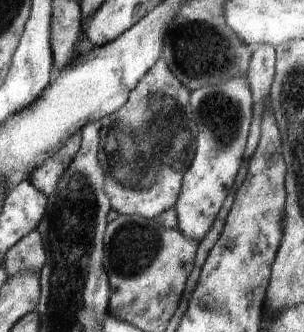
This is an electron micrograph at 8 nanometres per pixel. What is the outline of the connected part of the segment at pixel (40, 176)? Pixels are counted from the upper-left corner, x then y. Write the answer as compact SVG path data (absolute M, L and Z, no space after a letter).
M78 133L73 135L66 144L64 149L60 150L58 156L54 159L46 161L42 167L36 169L36 173L32 176L33 182L36 187L46 193L48 197L52 197L58 187L60 187L60 179L64 177L64 173L70 169L76 155L80 153L83 146L83 134Z

